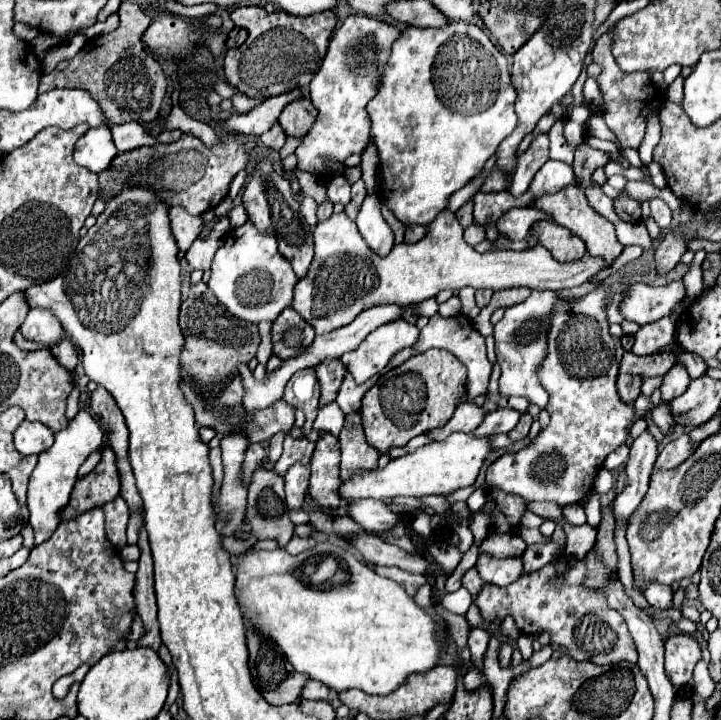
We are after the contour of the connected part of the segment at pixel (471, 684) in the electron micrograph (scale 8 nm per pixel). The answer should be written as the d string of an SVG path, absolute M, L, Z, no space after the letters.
M469 668L469 672L465 674L463 680L465 680L467 690L477 690L483 684L483 674L479 670L475 670L475 668Z

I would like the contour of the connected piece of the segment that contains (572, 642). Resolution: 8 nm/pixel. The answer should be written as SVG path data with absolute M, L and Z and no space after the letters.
M565 558L549 562L545 568L523 574L517 582L499 588L487 584L483 592L475 598L485 620L505 618L511 614L523 634L551 632L551 642L565 648L575 660L589 660L595 664L611 662L637 662L637 648L627 630L627 624L619 612L607 606L603 592L583 588L585 580L585 560Z

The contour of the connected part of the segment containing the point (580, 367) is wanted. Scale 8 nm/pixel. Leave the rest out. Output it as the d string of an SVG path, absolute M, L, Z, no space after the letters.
M597 288L581 300L557 302L547 334L549 354L539 366L541 384L549 392L547 412L551 414L551 424L539 432L529 448L517 454L501 456L497 462L493 462L487 470L487 486L493 484L507 494L519 494L525 500L549 500L561 506L577 504L587 496L587 492L591 492L593 480L607 454L627 440L625 428L633 418L633 404L621 402L615 388L619 362L615 360L615 342L609 334L609 322L605 316L605 298L607 292L603 288Z

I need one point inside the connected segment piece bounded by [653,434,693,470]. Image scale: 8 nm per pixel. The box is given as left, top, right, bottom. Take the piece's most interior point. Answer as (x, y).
(676, 451)

